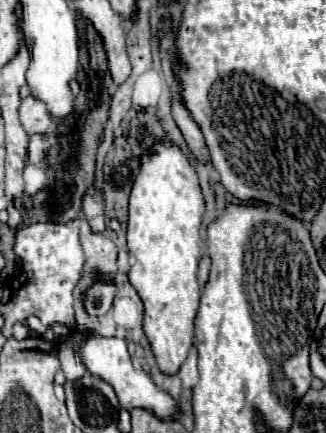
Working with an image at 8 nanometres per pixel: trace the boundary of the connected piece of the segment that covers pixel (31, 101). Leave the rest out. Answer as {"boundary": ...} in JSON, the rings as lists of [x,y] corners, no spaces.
{"boundary":[[[32,95],[22,101],[18,117],[20,117],[22,127],[26,129],[26,133],[30,137],[36,135],[36,133],[46,133],[52,125],[52,117],[48,115],[48,109],[44,107],[44,103],[34,99]]]}

